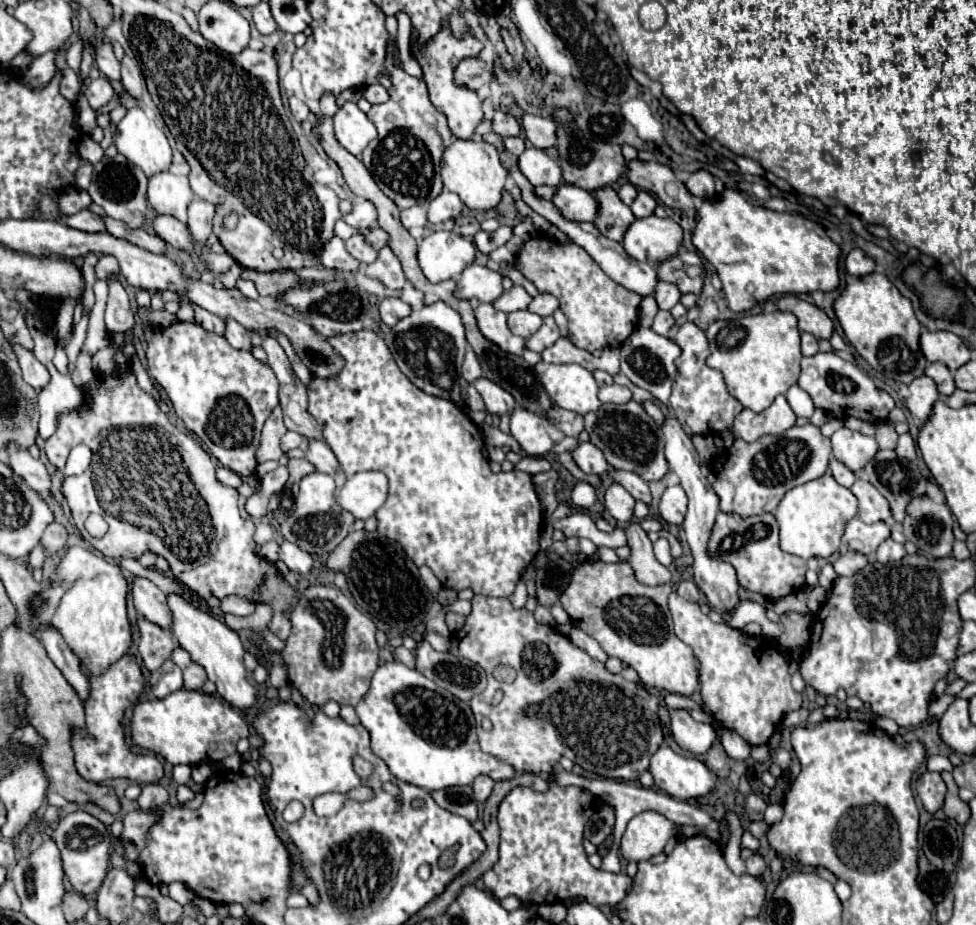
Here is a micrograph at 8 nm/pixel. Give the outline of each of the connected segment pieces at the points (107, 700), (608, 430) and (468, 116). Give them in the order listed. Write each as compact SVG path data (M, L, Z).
M124 654L118 662L114 662L106 674L102 676L88 676L92 684L90 698L86 700L86 730L78 730L72 736L72 746L76 752L76 768L82 778L90 782L106 782L110 778L130 778L138 784L152 784L162 778L162 764L156 756L134 756L124 746L124 732L122 732L122 716L124 710L134 704L144 688L144 676L136 658L132 654Z
M630 400L628 404L602 404L596 414L584 416L584 430L590 434L590 442L598 446L612 468L632 470L640 474L646 482L660 480L668 472L668 462L664 458L664 442L660 440L658 424L644 412L644 408Z
M442 22L440 34L436 34L436 38L428 42L428 46L420 46L420 54L424 54L424 58L418 58L418 64L422 68L422 78L430 90L430 100L436 108L440 108L446 114L448 126L458 138L470 138L474 128L484 120L484 112L482 112L480 96L474 90L466 86L458 86L454 82L454 70L462 60L478 58L482 50L484 50L484 44L474 32L466 34L464 38L456 38L456 34L448 30L448 22Z

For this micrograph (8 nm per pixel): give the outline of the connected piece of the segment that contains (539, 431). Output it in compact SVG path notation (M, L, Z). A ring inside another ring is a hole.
M516 408L512 412L510 434L522 446L522 450L530 456L544 456L546 452L550 452L554 444L542 424L542 418L524 408Z

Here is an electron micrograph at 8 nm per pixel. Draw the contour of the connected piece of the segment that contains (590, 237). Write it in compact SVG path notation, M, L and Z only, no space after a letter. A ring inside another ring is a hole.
M508 160L504 166L510 170L510 174L514 176L516 184L520 186L522 196L524 196L524 202L526 202L534 212L538 212L540 216L544 216L550 224L554 224L558 230L562 230L564 234L568 234L578 246L582 246L614 282L622 284L624 288L632 290L632 292L638 292L640 296L648 296L648 294L654 292L654 286L656 286L656 282L658 282L658 276L656 276L656 270L654 270L652 264L648 264L648 262L636 262L636 258L632 258L632 256L626 254L626 250L622 248L622 244L604 238L604 236L594 228L594 224L590 224L590 222L568 222L568 220L560 214L560 210L556 210L556 206L554 206L552 202L542 200L542 198L538 198L538 196L534 194L532 184L522 176L522 172L520 172L518 166L516 166L516 160Z

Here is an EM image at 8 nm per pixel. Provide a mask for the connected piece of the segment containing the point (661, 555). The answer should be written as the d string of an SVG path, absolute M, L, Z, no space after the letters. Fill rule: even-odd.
M658 538L654 542L654 556L658 562L662 562L664 566L670 566L672 564L672 556L670 556L670 548L668 548L668 542L664 538Z

